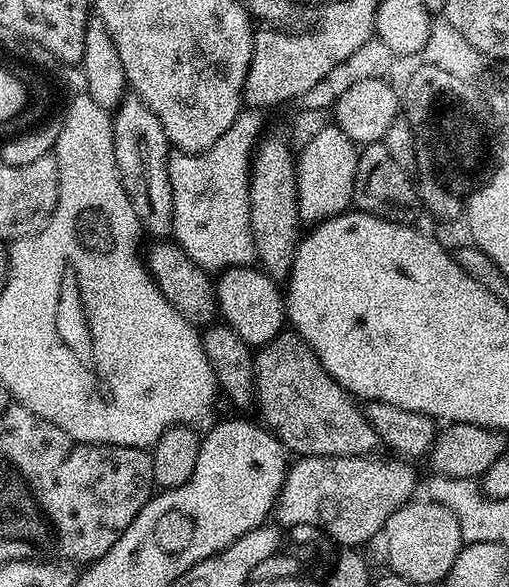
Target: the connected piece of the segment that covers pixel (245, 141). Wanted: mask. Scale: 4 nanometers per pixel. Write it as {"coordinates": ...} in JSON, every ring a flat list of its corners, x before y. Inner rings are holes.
{"coordinates":[[243,108,232,128,199,154,171,153,168,180,172,184,173,241,207,272,221,272,255,261,250,227,250,164,263,137,263,115]]}

